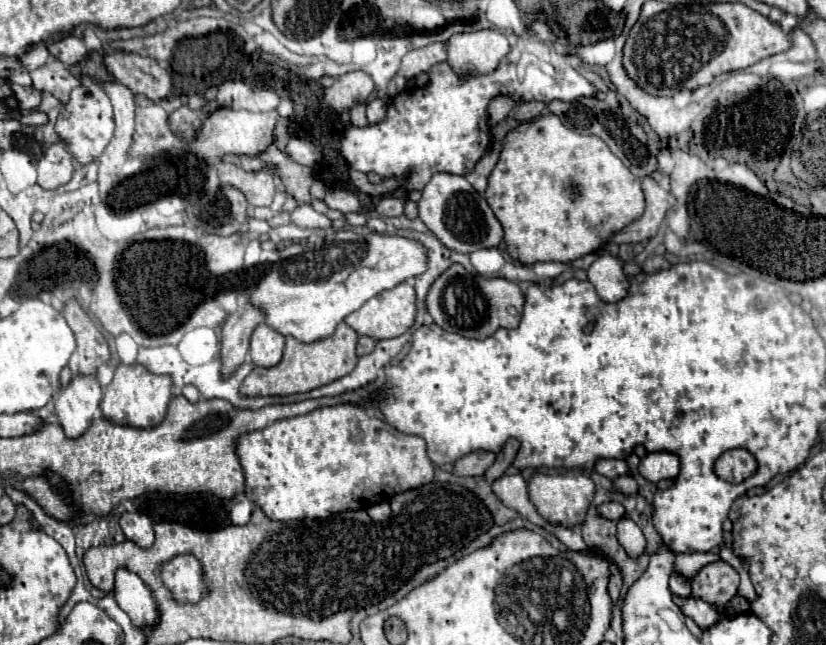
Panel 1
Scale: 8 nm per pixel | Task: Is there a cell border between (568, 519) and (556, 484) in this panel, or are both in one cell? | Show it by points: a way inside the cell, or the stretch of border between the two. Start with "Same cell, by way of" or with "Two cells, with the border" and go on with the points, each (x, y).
Same cell, by way of (570, 513), (566, 501)

